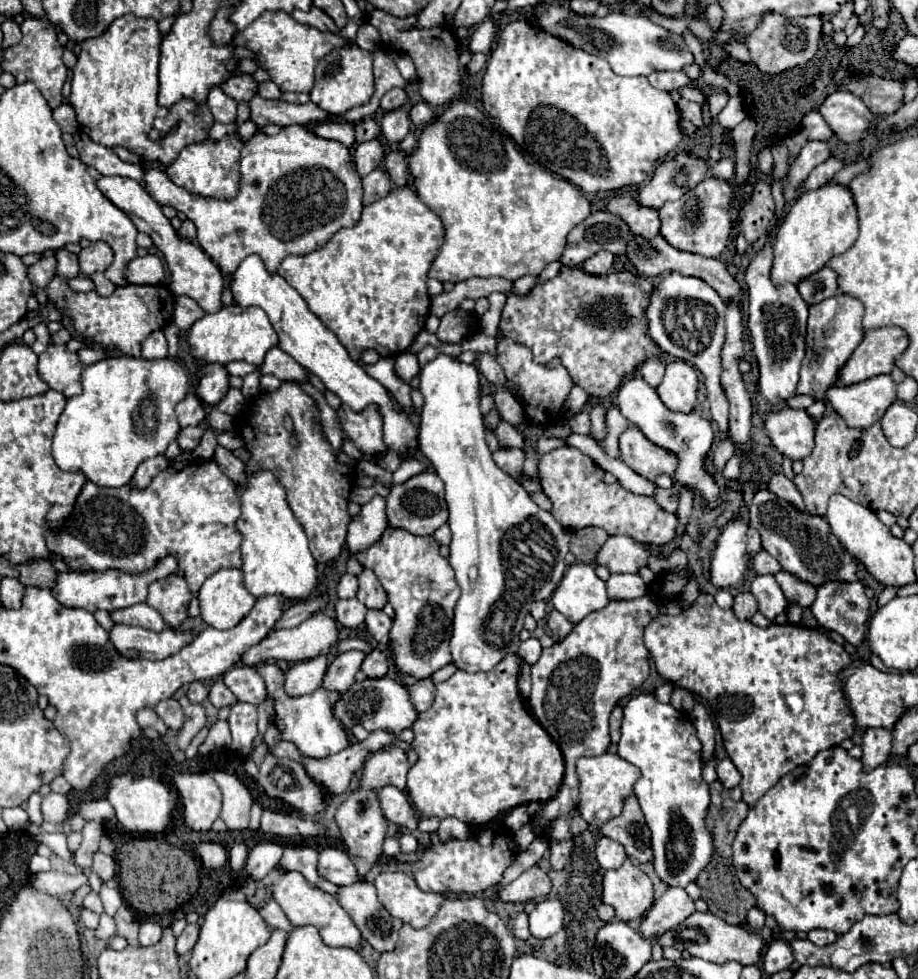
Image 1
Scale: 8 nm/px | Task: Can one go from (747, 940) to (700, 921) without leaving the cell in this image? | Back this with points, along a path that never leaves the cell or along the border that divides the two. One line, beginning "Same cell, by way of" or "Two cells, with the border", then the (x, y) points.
Same cell, by way of (723, 930)

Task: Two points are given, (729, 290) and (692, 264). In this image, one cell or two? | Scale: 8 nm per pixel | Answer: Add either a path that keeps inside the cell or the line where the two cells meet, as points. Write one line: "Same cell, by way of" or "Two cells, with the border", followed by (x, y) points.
Same cell, by way of (725, 288)

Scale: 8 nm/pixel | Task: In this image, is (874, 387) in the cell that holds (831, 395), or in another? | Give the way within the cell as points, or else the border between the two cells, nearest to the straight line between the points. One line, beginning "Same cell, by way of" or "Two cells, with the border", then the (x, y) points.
Same cell, by way of (853, 394)

